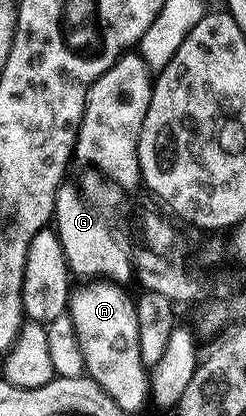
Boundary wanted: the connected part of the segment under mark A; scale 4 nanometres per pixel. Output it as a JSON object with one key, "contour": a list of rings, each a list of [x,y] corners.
{"contour":[[[97,278],[92,282],[94,284],[81,284],[78,288],[76,285],[72,289],[67,314],[73,320],[75,334],[83,350],[87,375],[97,382],[113,400],[127,398],[127,388],[143,388],[143,384],[149,384],[149,382],[143,382],[144,376],[147,375],[147,367],[141,360],[137,305],[134,297],[129,297],[125,293],[126,289],[122,285],[104,278]]]}

